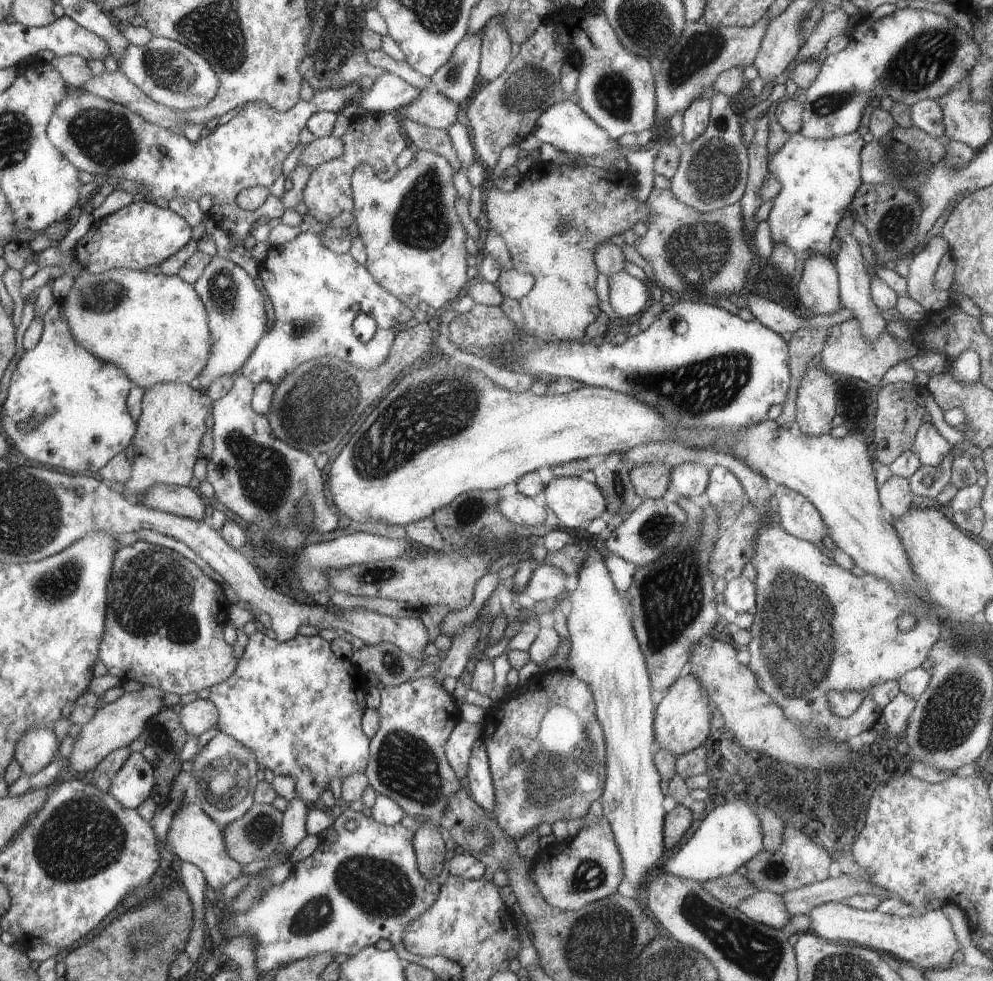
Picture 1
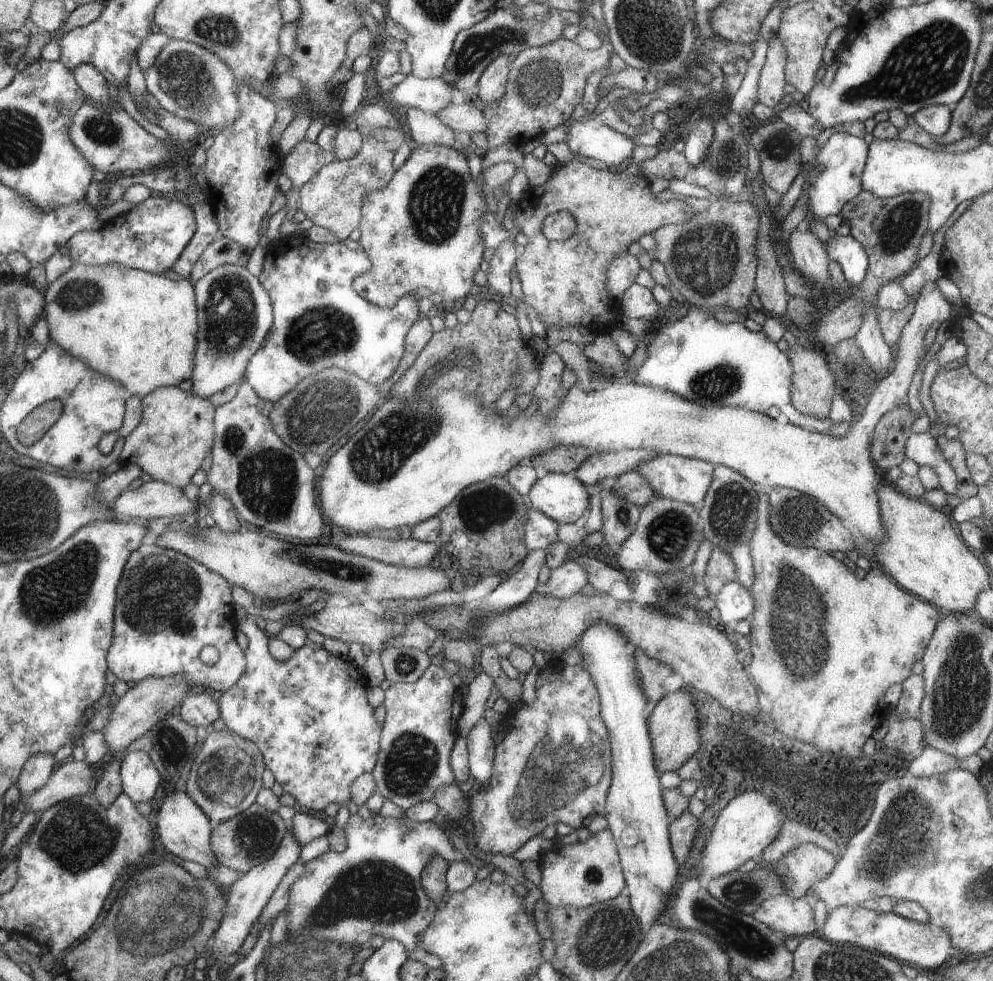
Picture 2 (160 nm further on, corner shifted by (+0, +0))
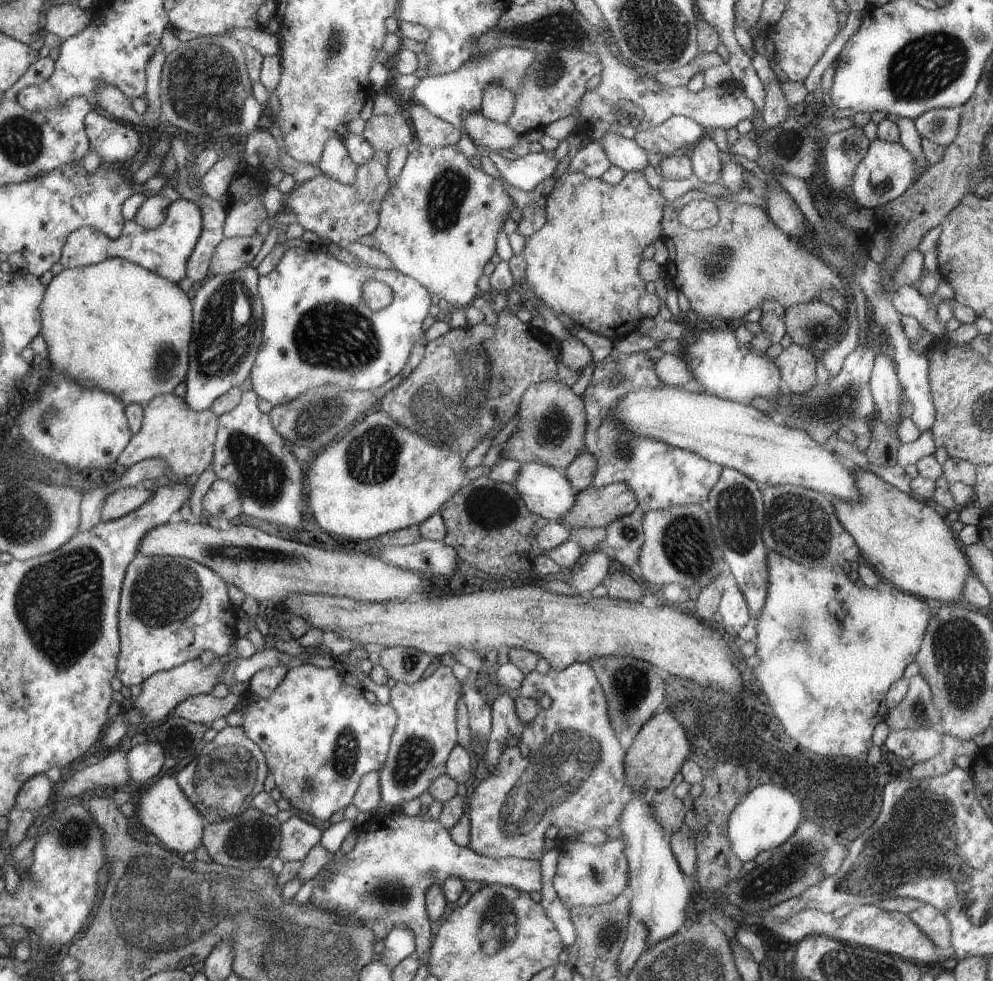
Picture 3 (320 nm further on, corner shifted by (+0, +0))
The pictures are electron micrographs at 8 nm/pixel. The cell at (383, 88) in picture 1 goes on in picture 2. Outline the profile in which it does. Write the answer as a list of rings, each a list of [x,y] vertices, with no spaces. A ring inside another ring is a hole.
[[[410,74],[390,93],[395,106],[414,107],[438,115],[452,103],[452,90],[454,86],[442,77],[421,79]]]

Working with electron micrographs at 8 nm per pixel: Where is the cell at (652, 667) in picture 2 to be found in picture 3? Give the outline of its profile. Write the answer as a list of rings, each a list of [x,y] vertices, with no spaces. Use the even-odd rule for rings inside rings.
[[[600,658],[594,660],[594,670],[598,670],[598,678],[602,678],[602,688],[605,691],[605,697],[608,700],[609,721],[613,723],[614,728],[619,732],[632,732],[635,735],[646,721],[649,721],[659,710],[659,706],[664,700],[664,684],[662,673],[654,667],[649,667],[646,662],[634,660],[634,658]]]

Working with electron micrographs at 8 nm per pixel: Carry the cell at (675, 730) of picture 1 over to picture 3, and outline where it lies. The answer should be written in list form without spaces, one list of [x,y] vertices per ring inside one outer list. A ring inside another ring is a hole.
[[[667,708],[658,712],[646,721],[646,724],[633,736],[633,743],[628,748],[625,758],[626,780],[628,787],[636,786],[642,789],[661,790],[668,789],[672,778],[680,770],[684,758],[688,758],[690,742],[686,738],[686,730],[682,728],[680,720],[674,714],[674,708]]]

